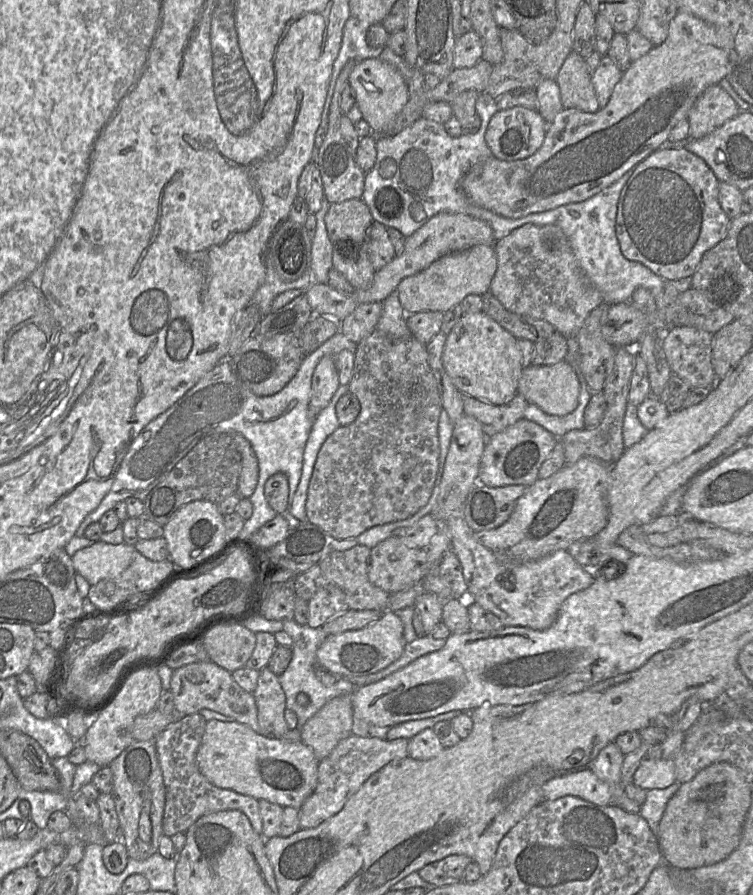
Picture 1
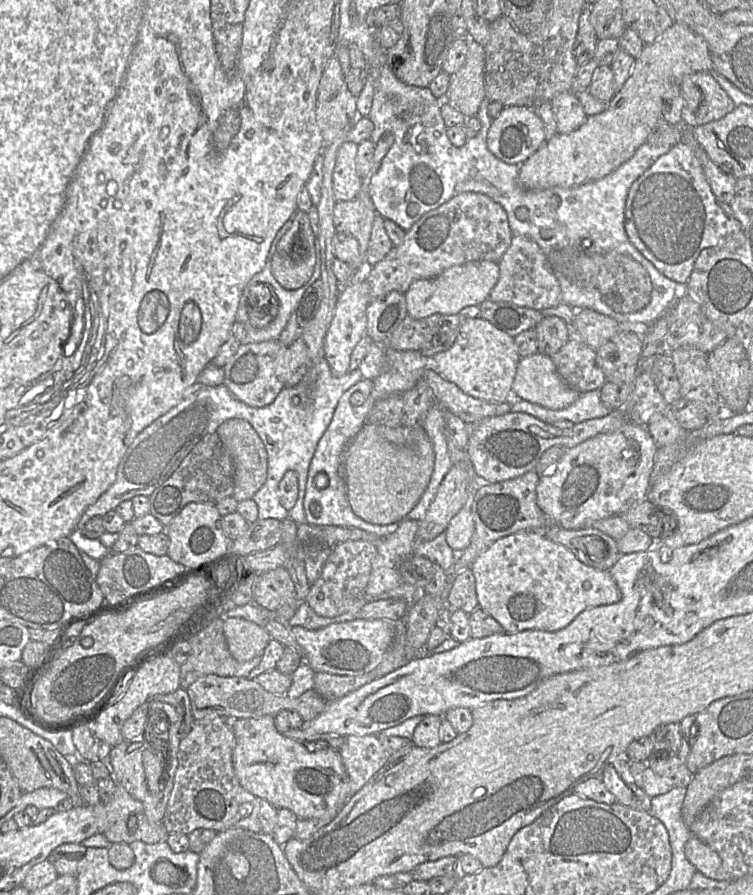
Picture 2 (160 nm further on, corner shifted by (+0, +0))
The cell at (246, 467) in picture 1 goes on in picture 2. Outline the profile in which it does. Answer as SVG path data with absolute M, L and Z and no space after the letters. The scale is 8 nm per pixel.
M243 419L224 421L215 431L235 465L233 497L236 501L251 499L262 487L267 477L267 452L265 445L252 425Z

